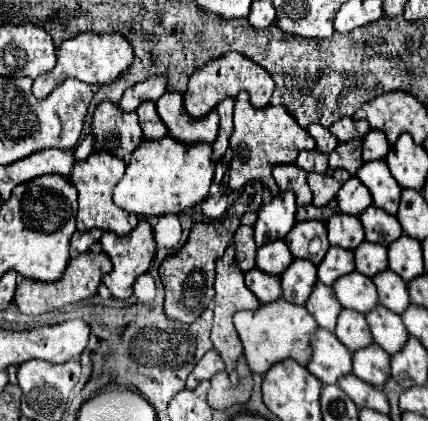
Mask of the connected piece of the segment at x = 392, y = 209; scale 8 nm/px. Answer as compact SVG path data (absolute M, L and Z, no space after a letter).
M384 159L364 163L356 173L356 177L370 189L376 207L396 215L402 187L396 183L396 179L392 179L392 173L388 171Z

